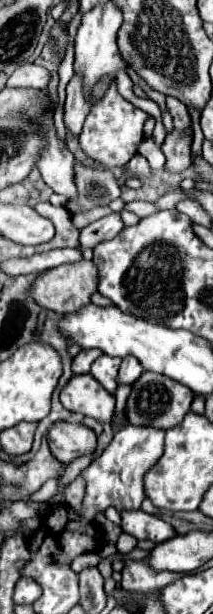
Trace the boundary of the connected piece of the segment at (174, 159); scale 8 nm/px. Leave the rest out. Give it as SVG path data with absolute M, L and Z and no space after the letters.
M191 127L185 133L181 133L177 129L167 133L167 137L165 137L163 145L161 145L161 151L163 151L165 159L167 159L165 167L169 171L181 173L181 171L185 171L193 163L191 153L189 153L191 139L193 139L193 129Z

